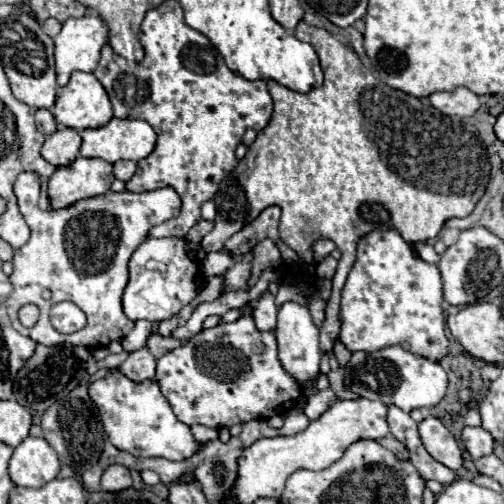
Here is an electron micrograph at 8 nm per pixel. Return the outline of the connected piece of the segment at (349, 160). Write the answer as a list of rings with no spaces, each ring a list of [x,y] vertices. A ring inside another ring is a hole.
[[[302,20],[298,22],[294,36],[314,46],[322,62],[324,84],[312,92],[300,94],[290,92],[274,80],[268,80],[268,92],[274,100],[272,118],[248,148],[246,156],[230,172],[230,176],[222,180],[214,198],[218,210],[214,230],[204,236],[201,246],[206,253],[220,252],[224,242],[234,232],[250,224],[264,208],[268,208],[268,204],[282,208],[280,238],[286,246],[296,250],[304,262],[312,262],[310,244],[314,240],[334,240],[342,252],[342,258],[332,278],[332,293],[326,302],[326,320],[320,330],[322,352],[330,352],[334,338],[340,334],[340,292],[354,264],[358,240],[372,230],[390,228],[396,228],[410,244],[434,238],[448,218],[464,218],[474,210],[490,180],[490,162],[486,148],[472,124],[464,124],[456,116],[444,116],[432,108],[432,104],[394,90],[382,80],[374,78],[370,68],[366,68],[356,58],[356,54],[336,40],[328,30],[308,26]]]

